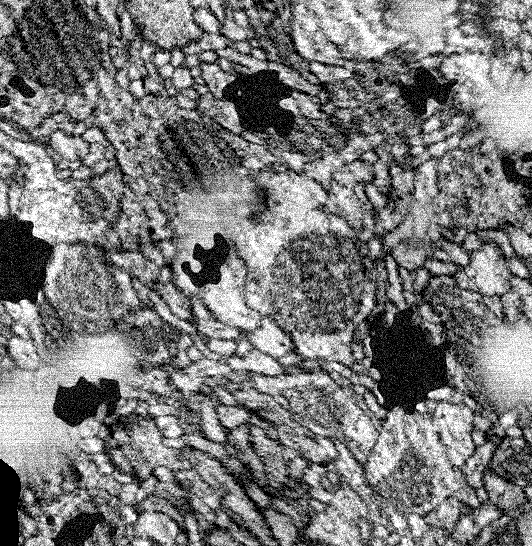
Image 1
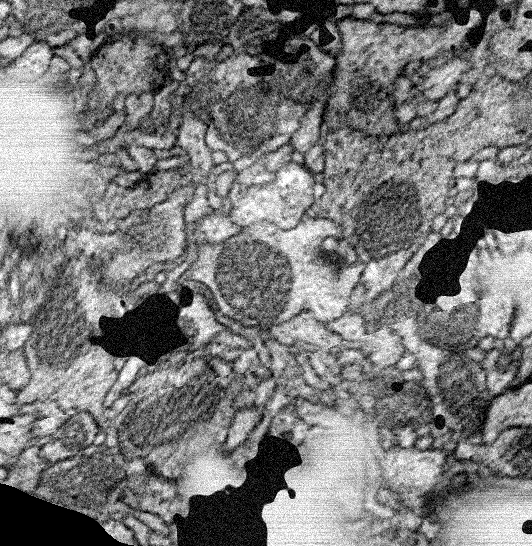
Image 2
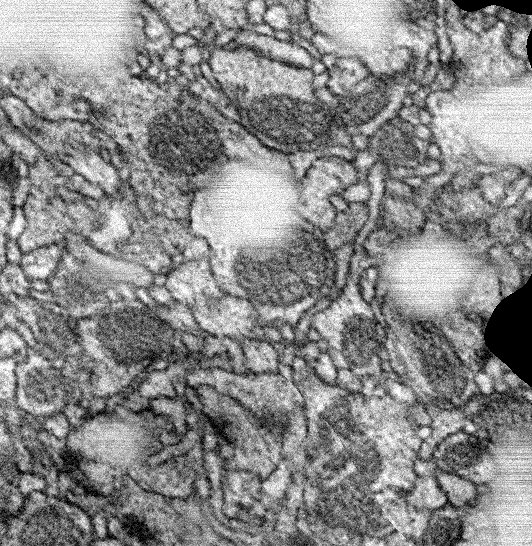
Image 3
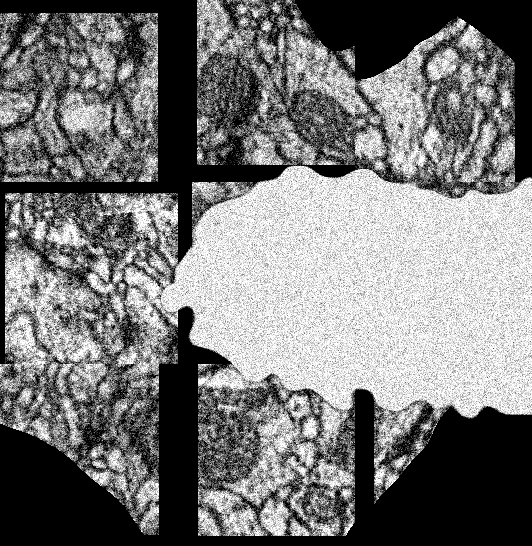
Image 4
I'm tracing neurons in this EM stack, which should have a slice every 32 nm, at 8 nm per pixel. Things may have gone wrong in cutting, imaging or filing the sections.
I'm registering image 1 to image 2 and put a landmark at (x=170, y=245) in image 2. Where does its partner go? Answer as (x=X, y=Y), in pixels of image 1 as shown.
(x=320, y=384)

